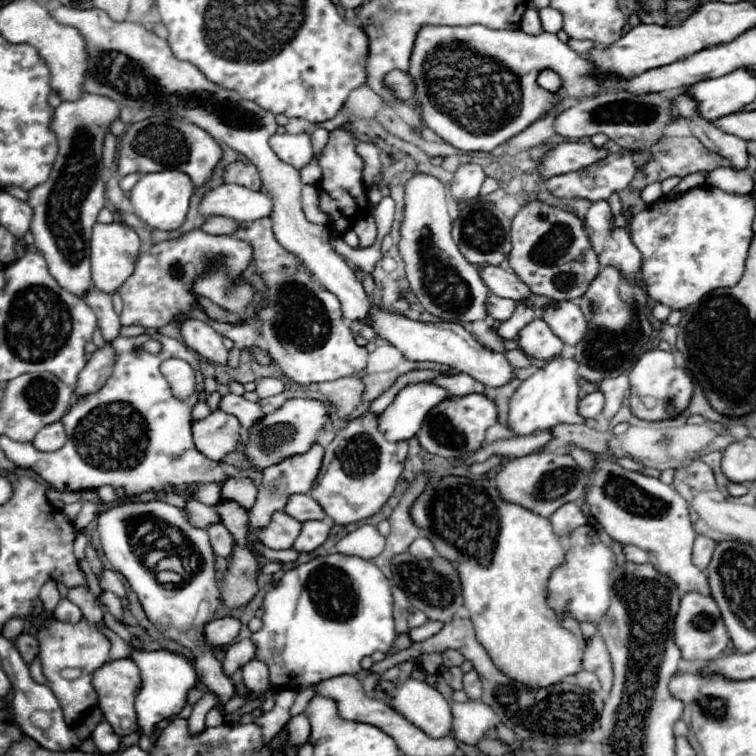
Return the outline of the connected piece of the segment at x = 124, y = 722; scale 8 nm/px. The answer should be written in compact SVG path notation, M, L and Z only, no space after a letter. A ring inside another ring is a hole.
M115 659L115 661L107 661L103 667L99 667L93 673L93 687L97 691L99 697L99 709L103 713L103 717L113 725L113 731L119 737L127 737L129 733L135 733L137 729L137 715L135 715L135 695L141 689L141 675L139 669L135 665L135 661L131 659Z

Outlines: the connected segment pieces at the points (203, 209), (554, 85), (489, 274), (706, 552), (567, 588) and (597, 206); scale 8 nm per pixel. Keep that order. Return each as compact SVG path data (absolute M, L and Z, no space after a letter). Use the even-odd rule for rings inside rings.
M219 185L207 191L199 203L199 213L203 217L223 215L239 223L249 223L261 217L269 217L273 211L273 201L267 193L251 191L241 185Z
M545 71L545 73L541 73L541 77L537 79L537 83L539 83L541 87L549 89L549 91L557 91L557 89L561 87L561 81L559 81L559 77L557 77L553 71Z
M489 267L489 269L481 269L479 271L485 285L499 297L509 297L509 299L521 299L521 301L529 301L529 305L533 307L541 307L547 305L551 299L547 297L537 297L529 291L529 287L519 281L519 277L511 271L511 269L503 269L503 267Z
M699 535L699 537L695 539L695 545L693 545L693 565L703 571L703 569L709 565L709 561L711 561L711 555L713 555L715 545L717 545L717 543L715 543L713 539Z
M589 525L573 531L569 543L565 565L555 569L549 581L549 605L559 613L569 611L577 621L597 623L609 607L609 573L613 571L615 555Z
M595 201L585 215L585 229L601 265L613 265L627 277L635 277L641 267L641 253L633 245L625 227L613 225L607 201Z

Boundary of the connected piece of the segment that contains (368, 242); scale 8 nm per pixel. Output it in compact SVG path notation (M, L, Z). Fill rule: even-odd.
M371 215L365 217L365 219L359 219L353 225L353 231L359 237L359 247L371 247L375 243L375 239L377 239L377 225L375 225Z

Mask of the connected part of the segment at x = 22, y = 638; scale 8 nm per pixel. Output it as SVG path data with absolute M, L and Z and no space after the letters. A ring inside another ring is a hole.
M27 633L19 635L15 639L15 647L19 649L19 653L25 659L25 663L31 663L39 655L39 641L33 635L27 635Z

